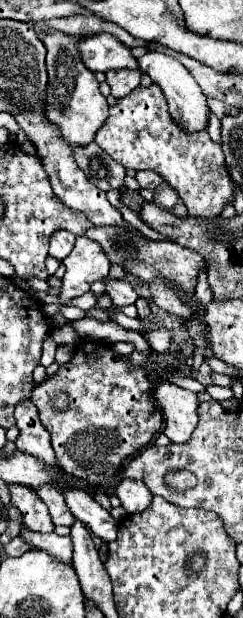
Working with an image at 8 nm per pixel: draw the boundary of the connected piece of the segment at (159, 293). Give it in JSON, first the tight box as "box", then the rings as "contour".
{"box":[84,226,204,320],"contour":[[[92,226],[86,230],[84,236],[98,242],[112,264],[118,264],[126,274],[132,274],[134,278],[146,282],[150,286],[152,300],[156,306],[160,306],[172,316],[180,316],[184,320],[192,318],[194,310],[188,300],[194,294],[200,266],[204,266],[204,258],[200,254],[176,242],[146,238],[142,234],[136,234],[132,228],[124,226]]]}

